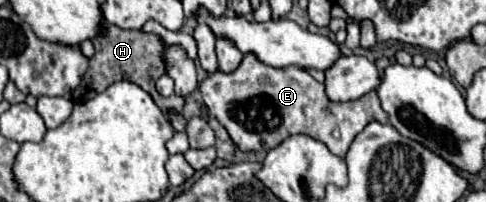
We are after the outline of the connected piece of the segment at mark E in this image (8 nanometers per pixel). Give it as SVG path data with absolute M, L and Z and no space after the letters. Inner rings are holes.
M247 53L235 71L217 71L209 75L199 89L207 99L209 113L227 129L233 143L241 151L269 151L287 135L307 133L323 139L335 155L345 157L353 139L371 121L389 121L375 91L367 93L363 99L335 103L327 99L325 85L317 83L305 69L275 69L261 63L253 53Z

